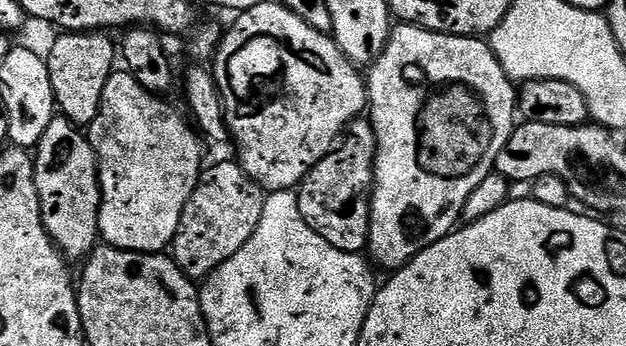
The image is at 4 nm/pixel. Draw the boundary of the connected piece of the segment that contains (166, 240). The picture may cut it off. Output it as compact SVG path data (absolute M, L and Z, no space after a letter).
M127 71L113 72L112 76L108 78L106 87L102 87L102 103L98 107L98 115L92 120L92 124L87 126L86 136L92 145L92 150L96 152L96 170L100 172L100 214L98 215L98 223L100 224L100 237L105 246L114 249L125 249L127 253L164 253L171 246L174 235L178 231L178 223L182 219L184 204L196 189L196 184L200 182L202 166L205 164L204 153L200 150L201 138L189 122L188 126L182 118L172 117L172 109L164 101L167 100L163 96L146 91L142 87L142 83L138 83L138 79Z

